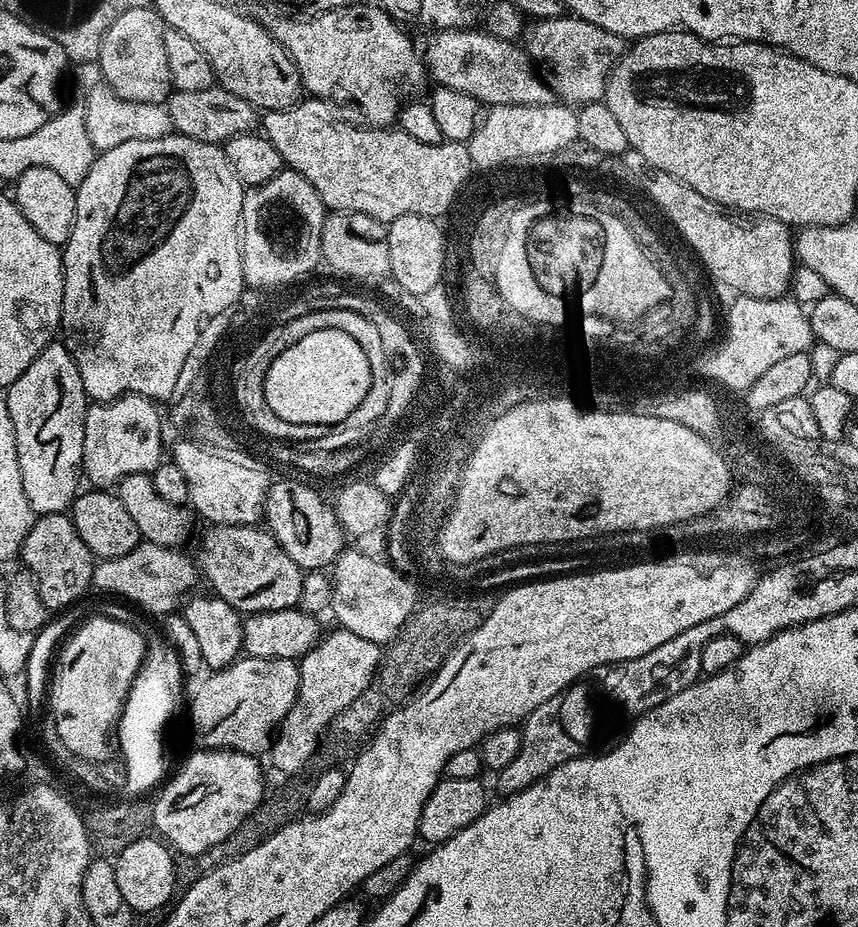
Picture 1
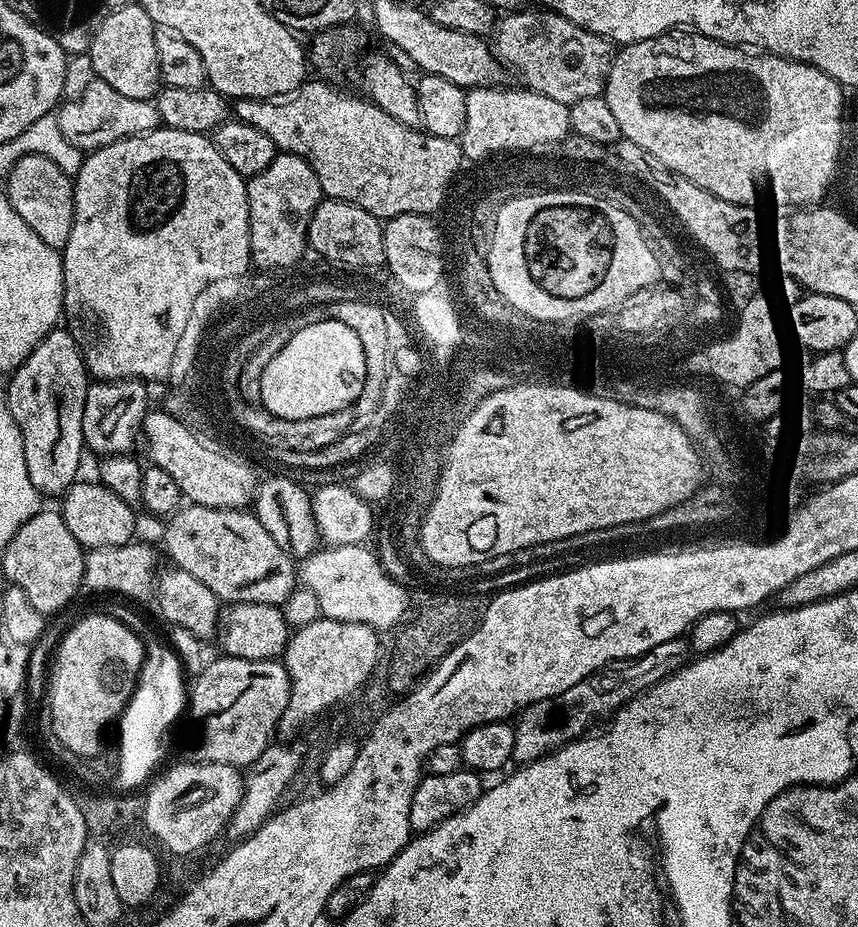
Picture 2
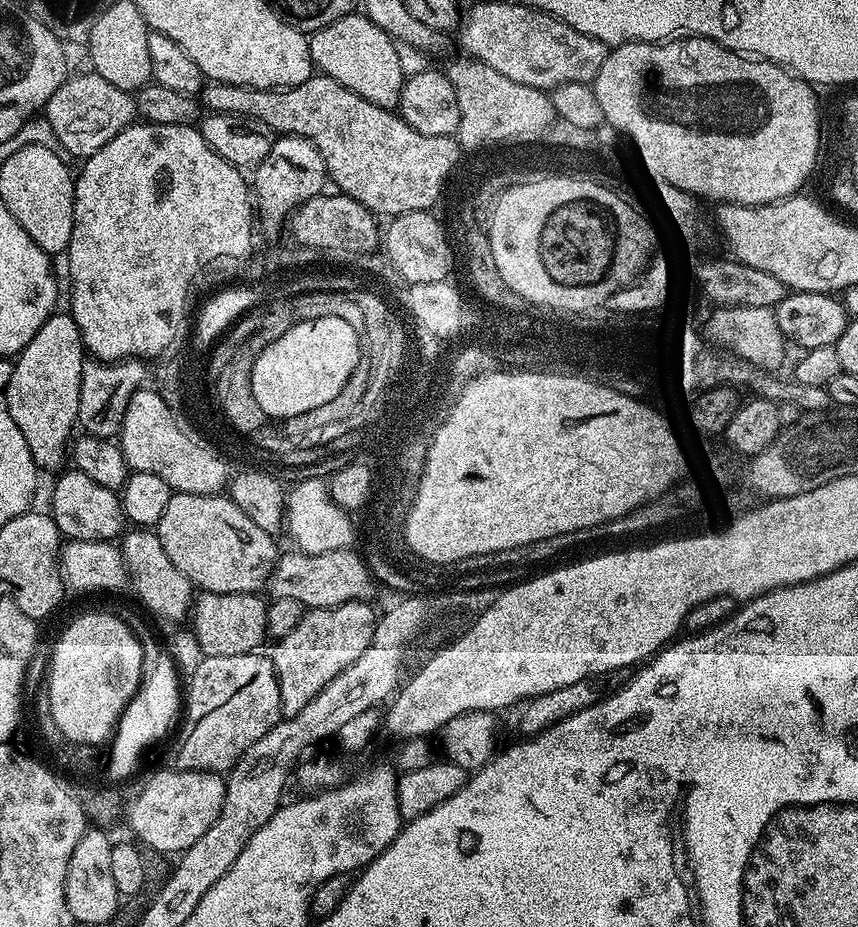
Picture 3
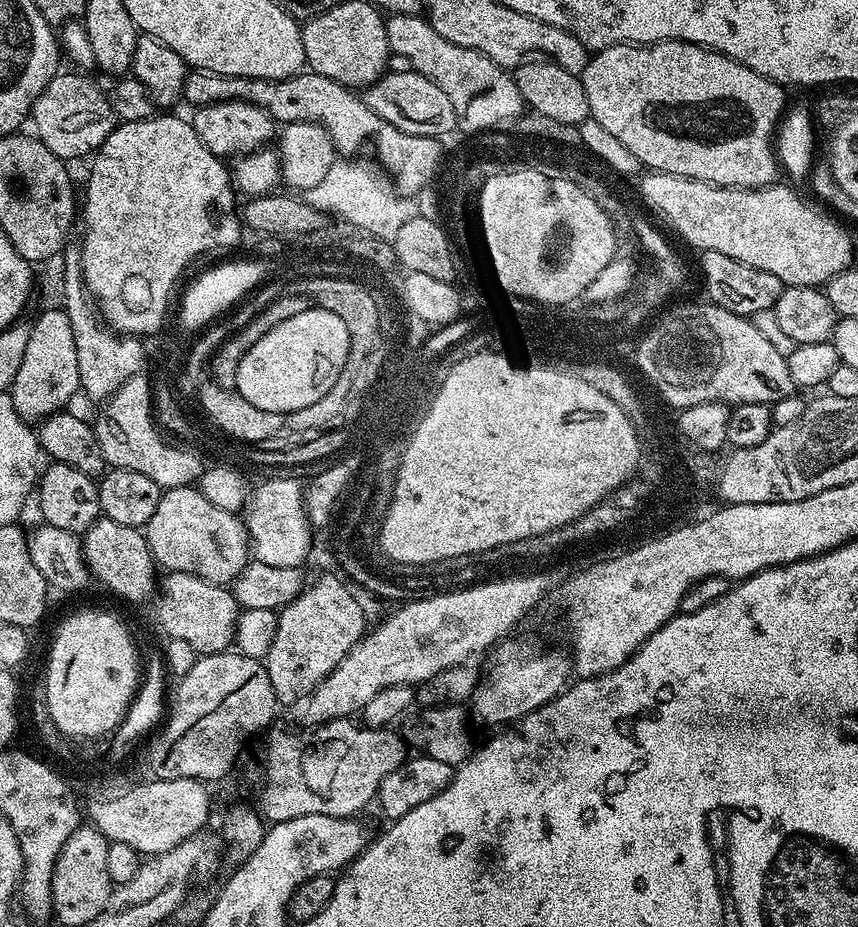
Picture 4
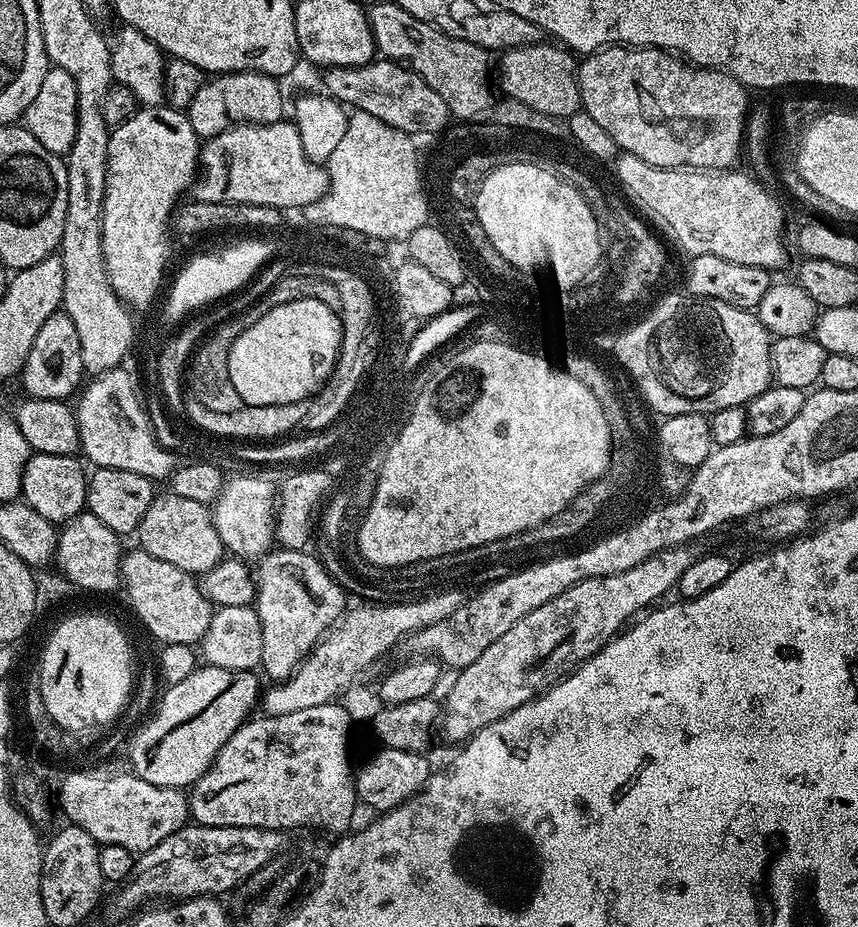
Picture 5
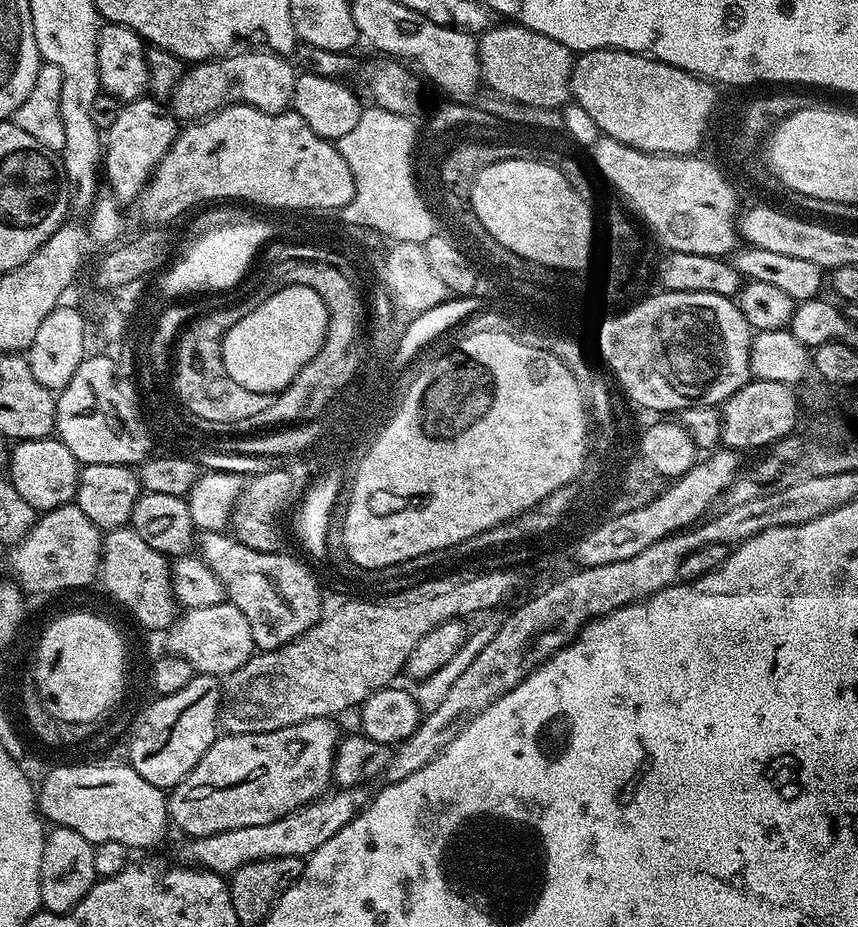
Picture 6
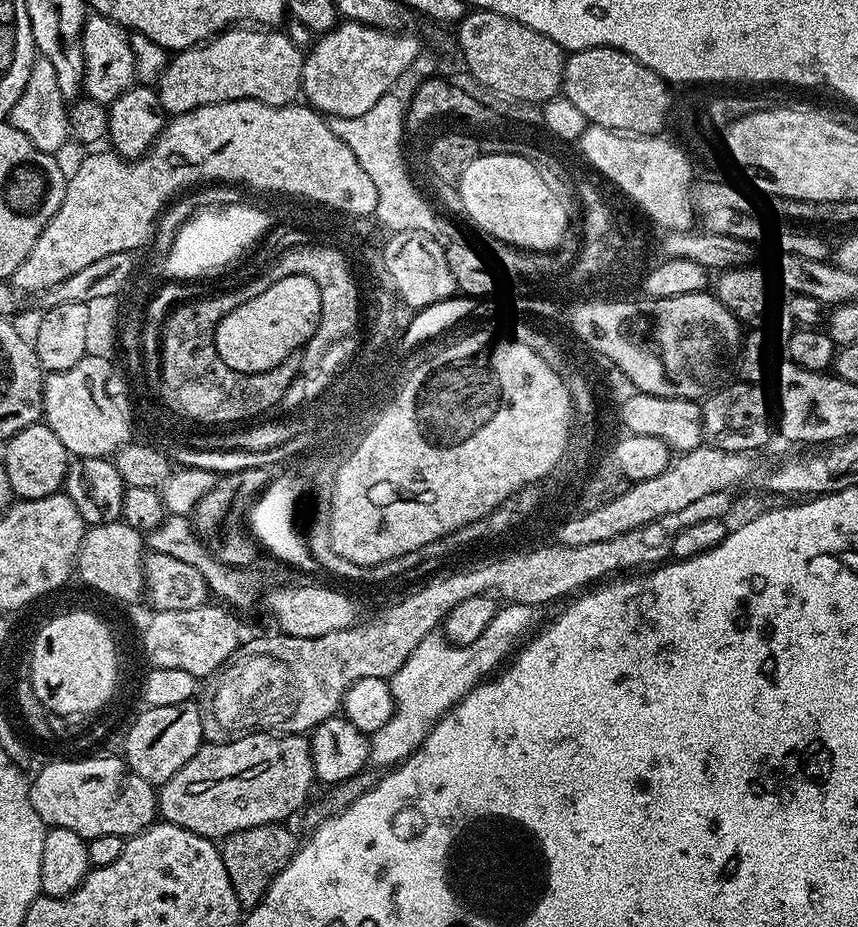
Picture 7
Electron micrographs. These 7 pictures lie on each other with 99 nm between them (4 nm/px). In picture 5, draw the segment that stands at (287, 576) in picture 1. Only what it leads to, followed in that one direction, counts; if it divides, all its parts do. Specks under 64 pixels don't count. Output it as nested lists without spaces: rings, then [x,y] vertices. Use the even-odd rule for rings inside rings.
[[[171,494],[157,495],[150,502],[150,510],[146,510],[146,518],[142,518],[139,536],[139,547],[143,551],[154,558],[170,562],[170,566],[178,566],[178,570],[193,574],[209,572],[226,556],[226,549],[212,521],[209,505],[199,504],[190,498],[178,498]]]

